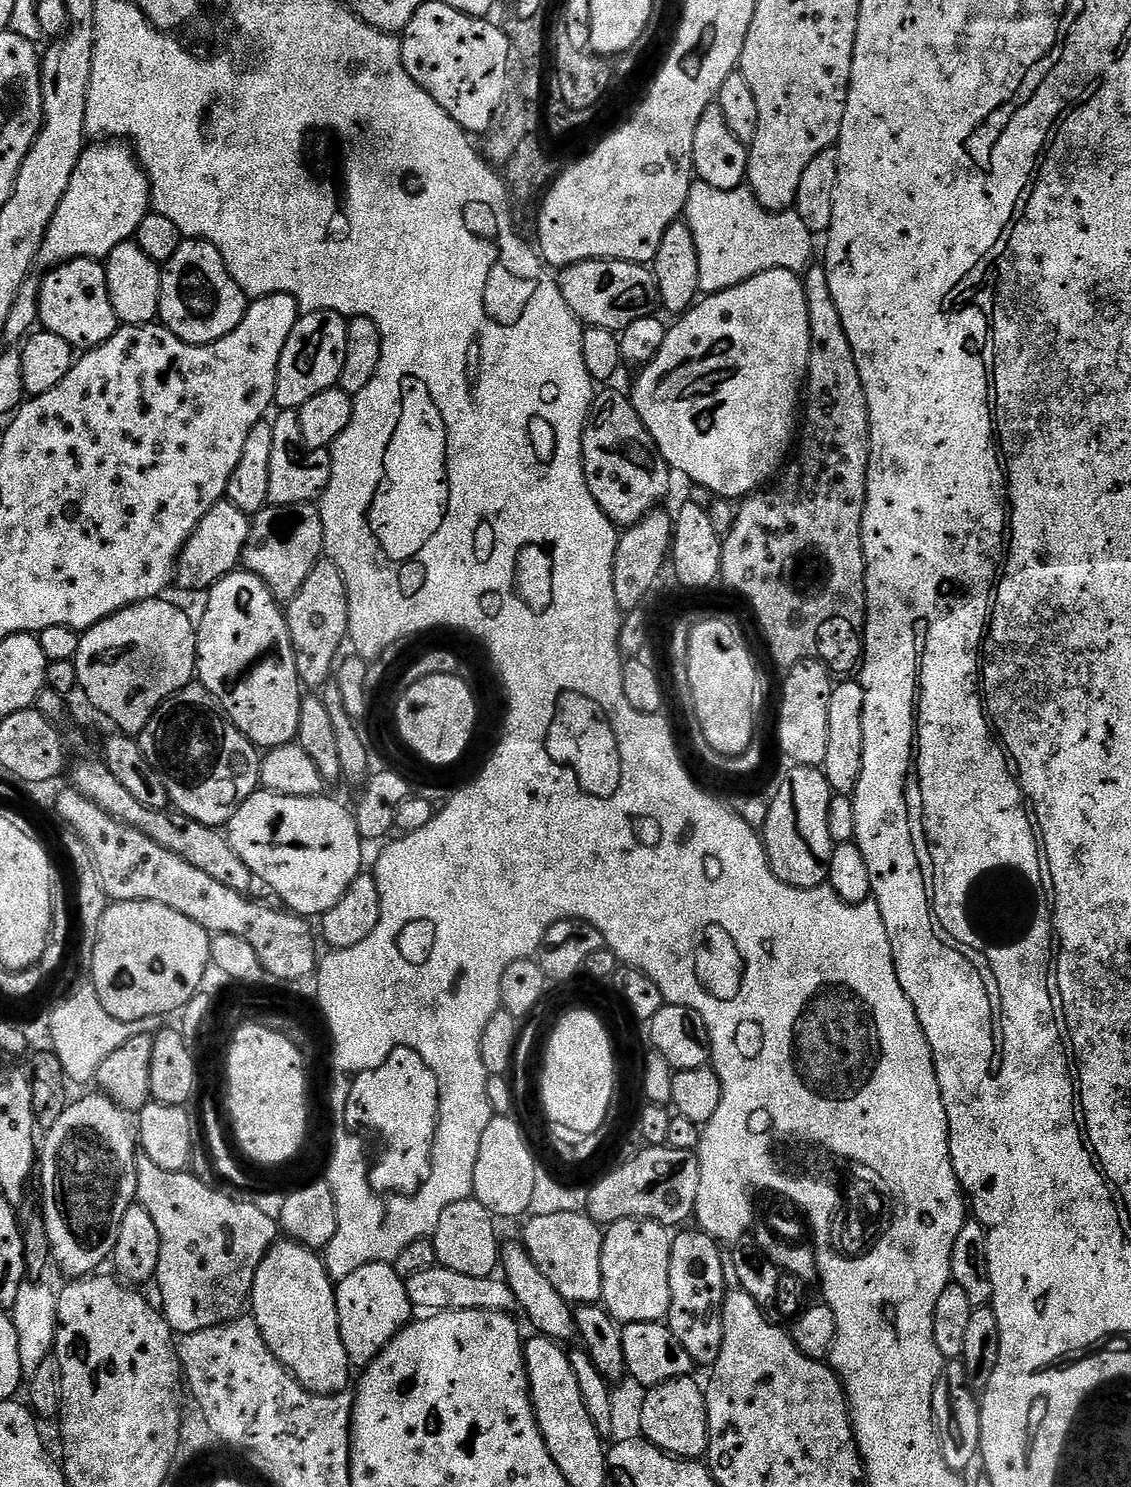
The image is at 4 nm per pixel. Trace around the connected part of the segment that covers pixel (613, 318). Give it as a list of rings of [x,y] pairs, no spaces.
[[[583,259],[559,275],[563,299],[571,312],[587,327],[619,333],[638,318],[653,315],[659,307],[655,275],[641,264],[625,260]]]

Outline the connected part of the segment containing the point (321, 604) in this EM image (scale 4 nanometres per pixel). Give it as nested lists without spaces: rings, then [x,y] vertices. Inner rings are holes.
[[[322,558],[310,570],[296,597],[287,601],[286,615],[301,685],[308,690],[323,689],[333,679],[340,647],[348,640],[348,591],[332,560]]]

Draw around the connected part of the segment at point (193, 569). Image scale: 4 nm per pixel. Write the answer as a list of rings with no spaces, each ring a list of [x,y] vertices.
[[[227,498],[214,505],[202,518],[199,528],[184,544],[184,551],[178,557],[178,580],[188,588],[207,590],[217,584],[223,576],[237,571],[244,555],[250,527],[249,513],[238,510]]]

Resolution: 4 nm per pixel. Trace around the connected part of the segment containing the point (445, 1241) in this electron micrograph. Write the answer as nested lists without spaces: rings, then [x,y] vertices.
[[[475,1198],[454,1202],[454,1206],[447,1208],[442,1218],[438,1218],[438,1226],[430,1237],[437,1261],[459,1276],[492,1276],[502,1260],[502,1244],[496,1241],[496,1228],[492,1223],[492,1213],[487,1212]]]

